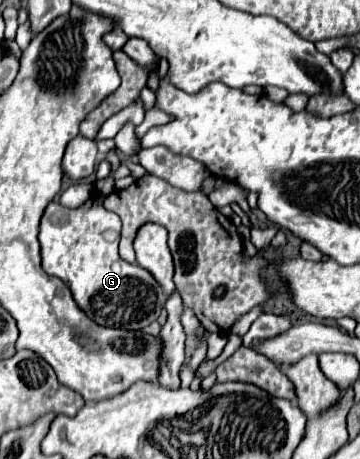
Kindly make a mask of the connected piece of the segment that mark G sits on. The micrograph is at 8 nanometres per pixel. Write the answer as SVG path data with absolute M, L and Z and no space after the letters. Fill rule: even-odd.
M93 195L75 209L63 207L57 201L47 205L39 233L43 269L69 285L75 303L95 323L123 327L127 313L127 329L143 329L159 317L167 297L147 269L119 257L121 219L117 213L105 209L103 201L103 195Z

